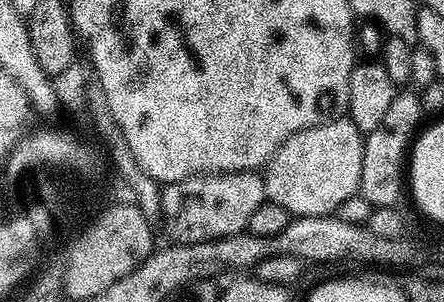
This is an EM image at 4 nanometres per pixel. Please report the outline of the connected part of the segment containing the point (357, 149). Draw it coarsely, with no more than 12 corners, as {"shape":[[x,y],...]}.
{"shape":[[308,127],[263,176],[289,216],[331,216],[359,192],[365,136]]}

